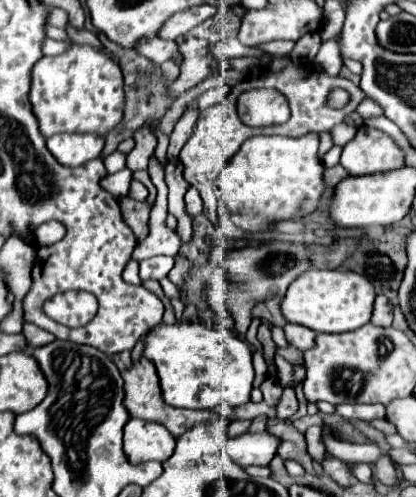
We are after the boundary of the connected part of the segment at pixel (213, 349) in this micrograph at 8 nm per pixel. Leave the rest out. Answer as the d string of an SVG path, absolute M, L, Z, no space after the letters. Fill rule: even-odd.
M159 323L145 335L145 357L157 367L165 403L183 409L213 409L227 401L231 407L249 401L255 379L251 349L223 325L205 327L199 323Z

